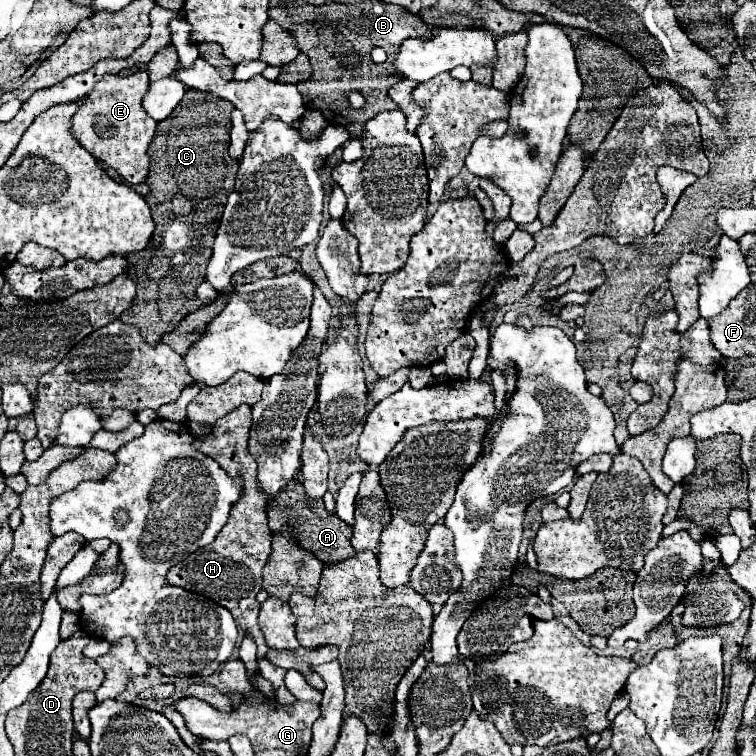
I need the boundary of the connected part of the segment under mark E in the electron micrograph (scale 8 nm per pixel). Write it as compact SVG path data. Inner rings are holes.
M138 70L130 76L106 74L94 90L80 100L78 112L72 116L72 136L96 158L114 168L128 184L140 184L148 176L148 146L154 140L156 120L142 108L142 98L148 90L148 72Z

